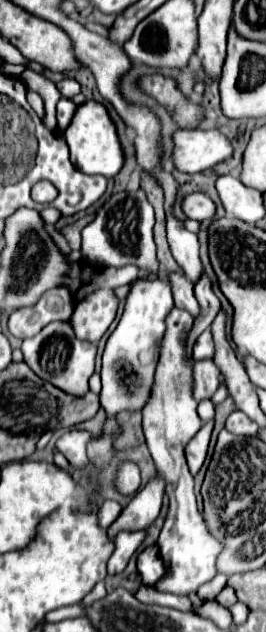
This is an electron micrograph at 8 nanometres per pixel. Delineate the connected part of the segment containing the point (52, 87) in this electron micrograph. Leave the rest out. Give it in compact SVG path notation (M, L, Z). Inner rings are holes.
M26 68L20 78L24 78L24 84L28 90L34 90L42 96L44 104L46 104L46 116L44 116L44 124L54 130L56 128L56 102L60 100L60 92L56 90L56 84L50 82L46 76L36 74L34 70Z

